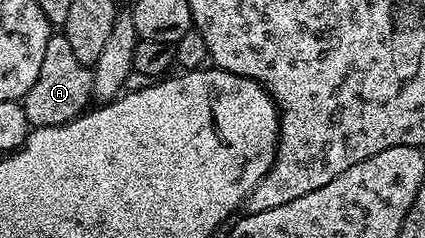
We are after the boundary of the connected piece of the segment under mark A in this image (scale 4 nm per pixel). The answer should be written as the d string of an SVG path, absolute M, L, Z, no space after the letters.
M50 33L43 64L39 67L39 77L35 79L35 84L31 84L23 99L30 127L65 126L86 113L87 107L93 101L92 69L83 65L75 56L64 33Z

